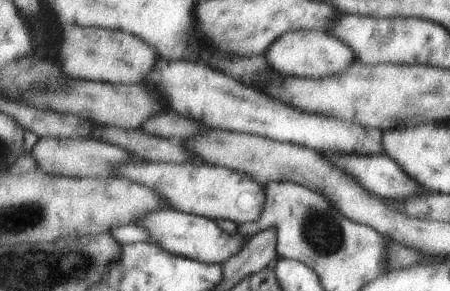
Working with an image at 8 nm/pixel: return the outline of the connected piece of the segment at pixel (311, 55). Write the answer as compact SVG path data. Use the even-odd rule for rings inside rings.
M297 31L289 33L289 37L281 37L277 45L271 45L271 51L267 51L269 61L281 69L285 75L305 75L305 77L325 77L325 75L337 75L345 67L353 65L357 61L355 51L345 45L337 36L331 37L323 31Z

